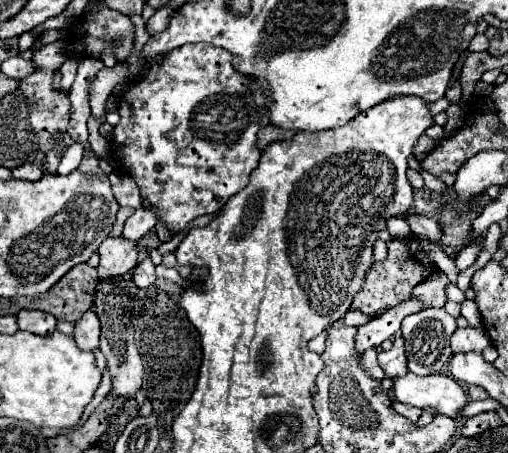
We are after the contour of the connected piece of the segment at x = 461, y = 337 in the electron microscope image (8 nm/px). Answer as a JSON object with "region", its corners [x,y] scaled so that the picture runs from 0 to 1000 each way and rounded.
{"region":[[[898,724],[886,751],[890,777],[949,777],[965,759],[957,733],[933,724]]]}

